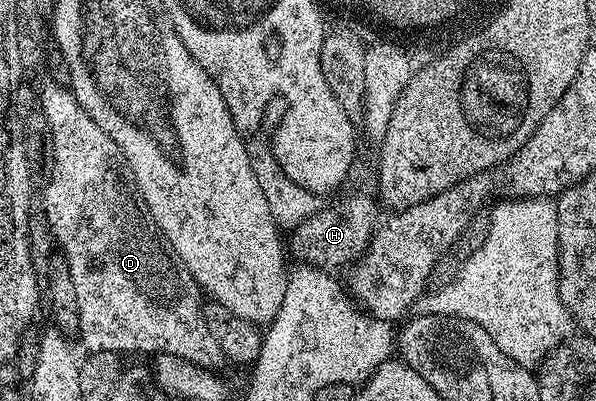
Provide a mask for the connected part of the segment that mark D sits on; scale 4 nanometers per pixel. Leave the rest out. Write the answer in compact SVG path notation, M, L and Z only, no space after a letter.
M52 81L46 82L44 87L39 91L39 111L40 114L47 117L47 125L51 129L51 141L53 142L53 166L51 174L48 176L49 184L45 187L45 219L49 222L49 231L53 234L53 239L58 243L59 253L67 261L67 269L71 269L71 281L75 284L75 294L79 300L79 339L85 342L84 350L90 351L116 351L126 353L125 351L146 351L149 357L159 355L174 355L183 357L183 361L191 361L197 367L207 367L210 369L220 368L220 363L226 362L226 357L219 349L219 344L215 338L211 337L211 332L207 327L207 321L204 319L205 308L203 306L203 292L201 287L191 277L191 273L181 263L173 248L165 241L165 236L155 229L155 224L149 218L140 198L139 192L133 182L133 176L121 156L119 145L111 141L95 121L79 105L79 101L69 90L68 86Z

